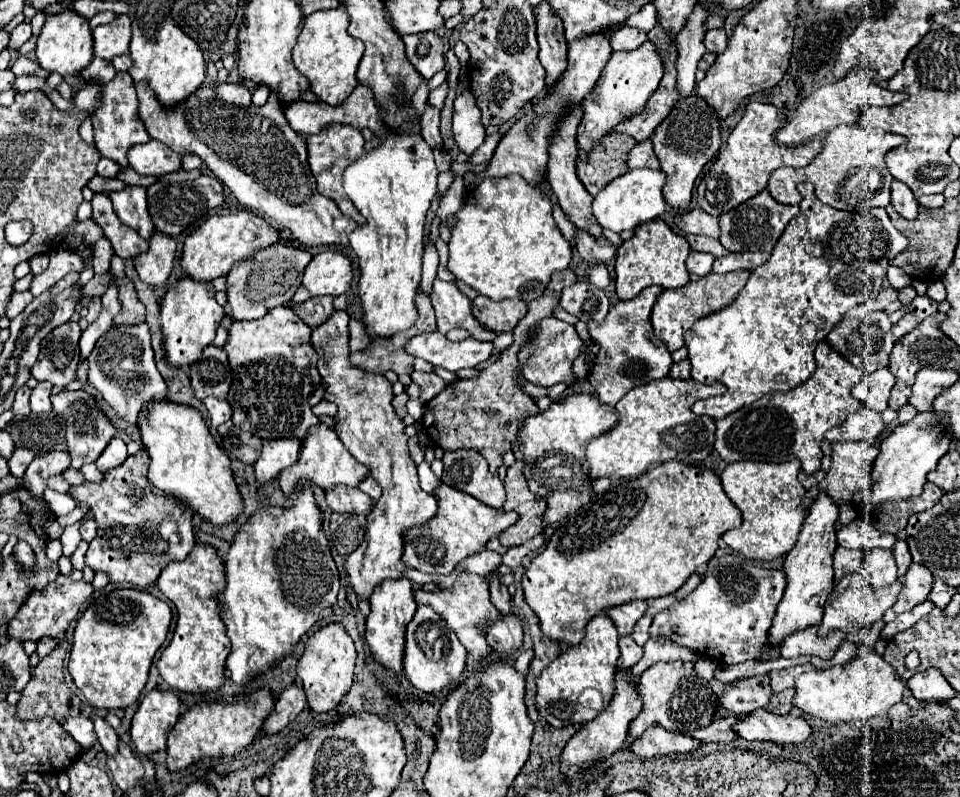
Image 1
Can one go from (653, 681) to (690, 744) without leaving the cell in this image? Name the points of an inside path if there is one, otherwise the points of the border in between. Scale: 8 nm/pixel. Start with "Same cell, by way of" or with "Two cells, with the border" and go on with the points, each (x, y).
Two cells, with the border (631, 743), (632, 741), (639, 739), (648, 729), (651, 729), (653, 726), (662, 726), (665, 730), (668, 730), (669, 732), (691, 735)

